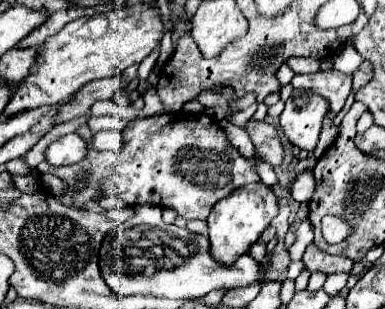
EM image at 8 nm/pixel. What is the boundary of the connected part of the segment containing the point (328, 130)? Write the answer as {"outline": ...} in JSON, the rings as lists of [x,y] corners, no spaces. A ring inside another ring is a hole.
{"outline":[[[327,113],[327,117],[325,117],[325,121],[323,121],[323,129],[321,129],[321,139],[319,139],[319,143],[317,143],[315,151],[313,151],[315,159],[319,159],[319,157],[321,157],[321,155],[323,155],[323,153],[333,145],[335,135],[337,135],[337,127],[335,127],[335,125],[331,125],[329,113]]]}

